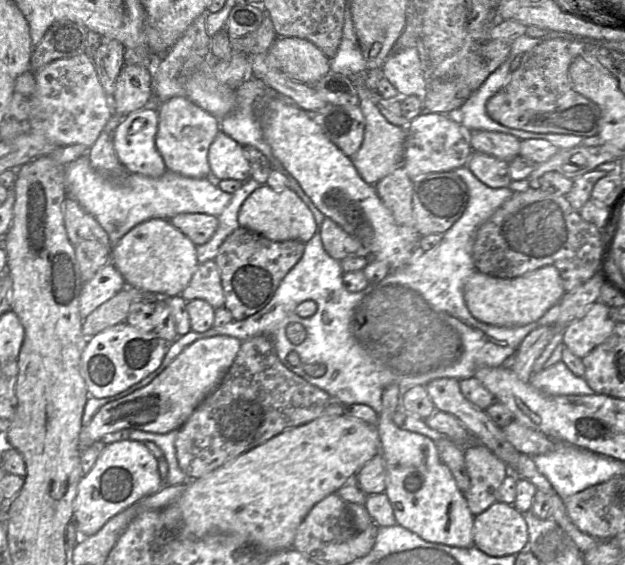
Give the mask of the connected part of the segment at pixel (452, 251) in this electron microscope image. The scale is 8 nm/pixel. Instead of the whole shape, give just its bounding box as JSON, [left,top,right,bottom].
[82,76,559,426]

